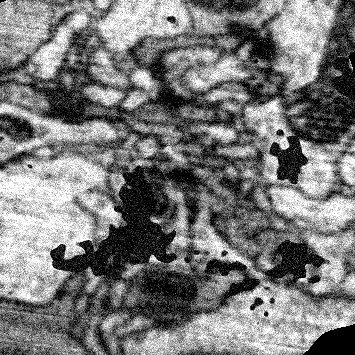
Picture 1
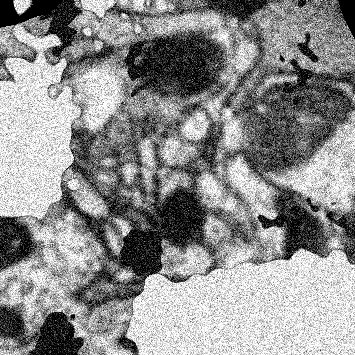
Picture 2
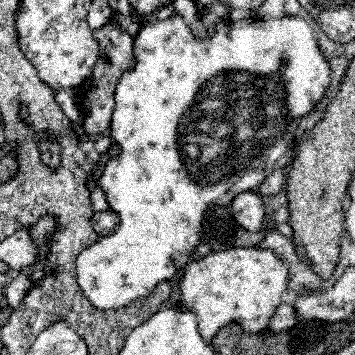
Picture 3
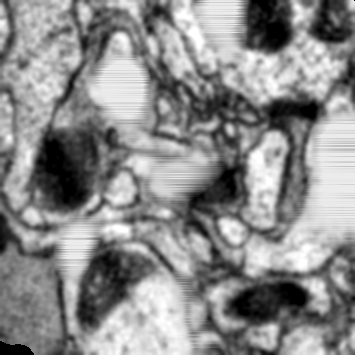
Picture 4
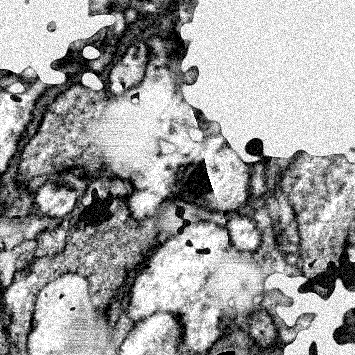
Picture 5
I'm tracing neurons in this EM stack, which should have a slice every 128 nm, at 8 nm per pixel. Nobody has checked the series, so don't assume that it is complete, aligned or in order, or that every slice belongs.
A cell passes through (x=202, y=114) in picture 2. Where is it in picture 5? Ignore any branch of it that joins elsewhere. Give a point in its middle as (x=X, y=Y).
(x=243, y=232)

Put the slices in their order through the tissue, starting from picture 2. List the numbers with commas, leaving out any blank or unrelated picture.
2, 4, 1, 5, 3

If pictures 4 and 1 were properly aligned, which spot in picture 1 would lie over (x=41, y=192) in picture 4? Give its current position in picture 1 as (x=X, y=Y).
(x=140, y=323)

